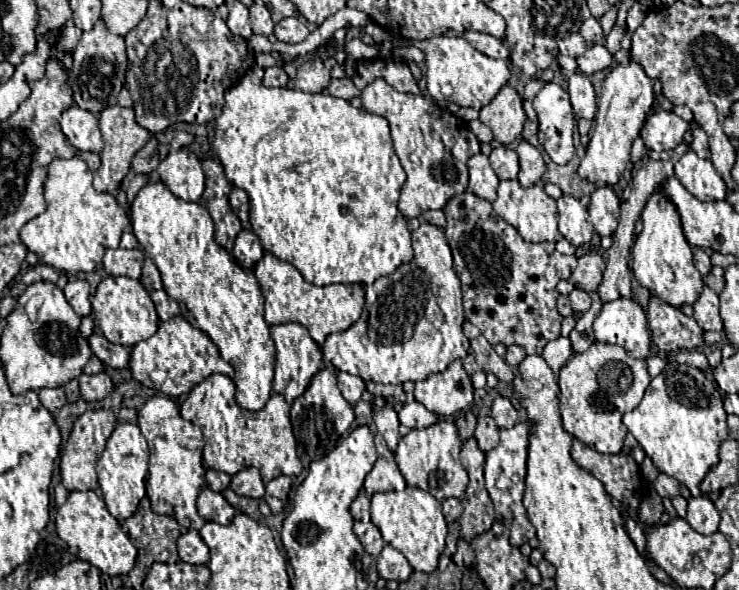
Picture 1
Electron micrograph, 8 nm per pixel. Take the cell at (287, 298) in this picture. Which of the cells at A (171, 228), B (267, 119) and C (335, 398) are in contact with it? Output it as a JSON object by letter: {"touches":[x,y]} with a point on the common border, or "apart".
{"A":{"touches":[262,296]},"B":{"touches":[304,278]},"C":"apart"}

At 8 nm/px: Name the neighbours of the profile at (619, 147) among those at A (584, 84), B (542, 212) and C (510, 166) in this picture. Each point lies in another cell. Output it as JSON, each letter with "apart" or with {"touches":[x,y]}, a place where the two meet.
{"A":{"touches":[597,105]},"B":"apart","C":"apart"}

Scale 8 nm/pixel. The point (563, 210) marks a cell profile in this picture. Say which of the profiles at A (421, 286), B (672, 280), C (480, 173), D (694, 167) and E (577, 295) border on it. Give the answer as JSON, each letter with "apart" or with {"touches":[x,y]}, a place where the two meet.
{"A":"apart","B":"apart","C":"apart","D":"apart","E":"apart"}

